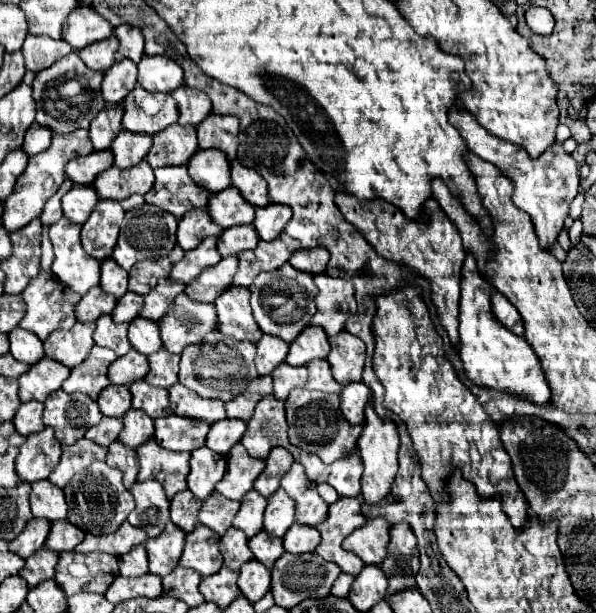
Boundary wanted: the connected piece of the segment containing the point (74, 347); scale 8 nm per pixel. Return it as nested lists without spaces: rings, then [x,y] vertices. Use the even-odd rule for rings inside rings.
[[[75,323],[73,329],[69,329],[69,331],[65,331],[65,329],[53,331],[45,339],[45,355],[71,369],[71,367],[83,363],[85,357],[89,355],[91,347],[93,347],[93,331],[95,331],[95,323],[91,323],[91,325]]]

